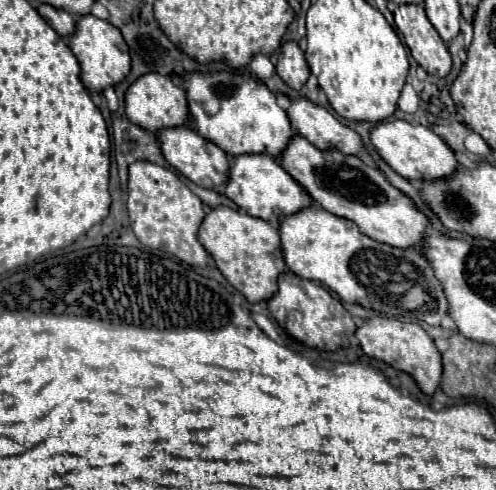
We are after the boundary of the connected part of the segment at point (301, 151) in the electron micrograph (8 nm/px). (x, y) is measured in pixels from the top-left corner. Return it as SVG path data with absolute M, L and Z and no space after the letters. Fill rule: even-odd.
M293 134L279 162L315 204L339 218L355 222L365 236L395 248L419 248L419 236L425 236L425 228L429 226L425 214L359 156L347 156L339 150L319 150L307 138Z

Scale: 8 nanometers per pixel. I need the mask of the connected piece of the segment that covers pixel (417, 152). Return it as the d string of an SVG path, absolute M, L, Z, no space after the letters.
M389 120L379 122L369 132L373 148L379 152L379 156L403 178L411 182L423 180L423 176L447 176L451 168L455 168L457 160L453 156L453 150L429 128L421 124L411 124L407 120Z

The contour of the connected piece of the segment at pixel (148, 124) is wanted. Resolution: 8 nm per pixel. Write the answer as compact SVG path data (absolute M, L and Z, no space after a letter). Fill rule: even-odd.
M147 72L147 74L139 76L127 88L127 92L125 92L125 114L133 124L137 124L149 132L157 132L161 128L171 128L171 126L181 126L189 120L187 94L169 76L161 76L157 72Z

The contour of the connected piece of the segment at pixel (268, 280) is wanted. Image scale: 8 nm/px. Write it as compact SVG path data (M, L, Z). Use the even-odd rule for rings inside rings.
M217 206L211 208L199 224L199 242L225 280L249 302L269 300L277 292L277 276L285 272L285 268L283 256L279 256L279 236L275 236L275 226L269 222L227 206Z

